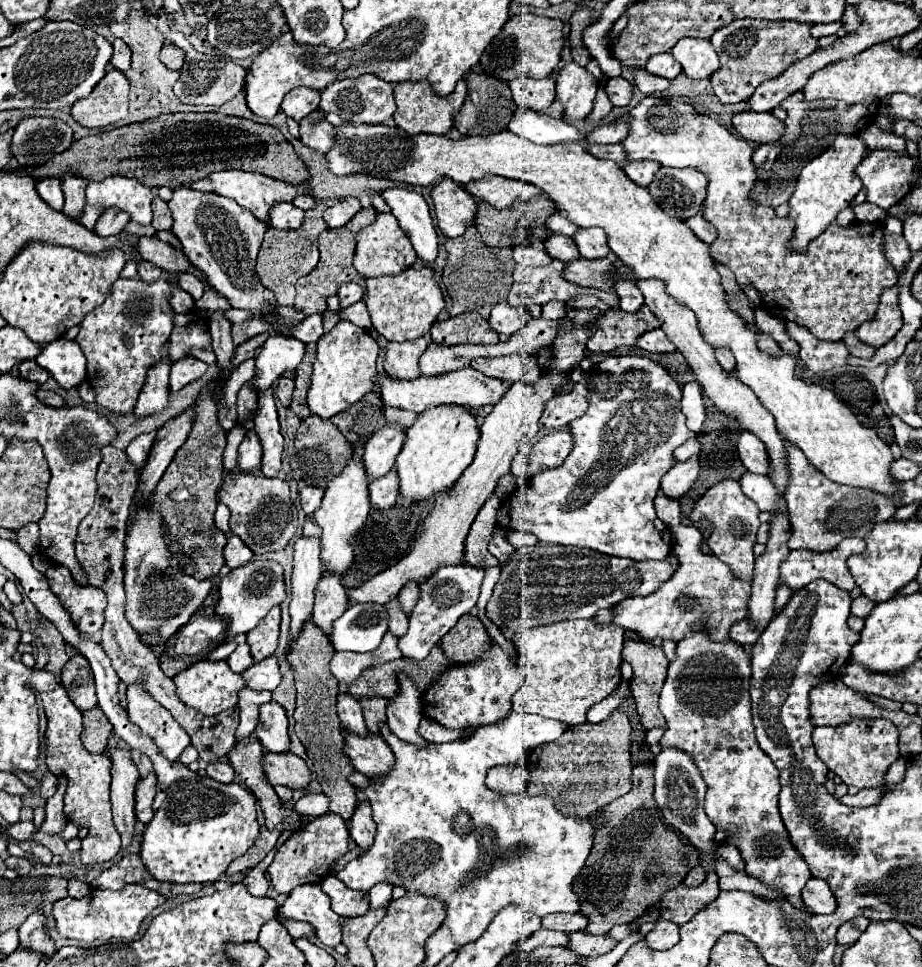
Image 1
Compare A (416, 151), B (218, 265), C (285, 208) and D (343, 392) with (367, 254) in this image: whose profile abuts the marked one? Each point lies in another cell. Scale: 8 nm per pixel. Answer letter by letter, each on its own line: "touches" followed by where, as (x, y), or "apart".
A: apart
B: apart
C: apart
D: apart

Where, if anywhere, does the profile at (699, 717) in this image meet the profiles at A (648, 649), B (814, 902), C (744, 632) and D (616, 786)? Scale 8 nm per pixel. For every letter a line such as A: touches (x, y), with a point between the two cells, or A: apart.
A: touches (659, 695)
B: touches (802, 897)
C: touches (738, 643)
D: apart

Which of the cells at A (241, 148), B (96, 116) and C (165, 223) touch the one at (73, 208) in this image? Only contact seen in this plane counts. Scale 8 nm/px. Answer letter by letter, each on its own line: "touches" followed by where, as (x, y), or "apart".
A: touches (75, 175)
B: apart
C: apart

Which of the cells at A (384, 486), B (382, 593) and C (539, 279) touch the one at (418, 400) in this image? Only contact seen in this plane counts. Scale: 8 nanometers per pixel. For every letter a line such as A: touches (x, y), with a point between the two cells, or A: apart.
A: apart
B: touches (503, 395)
C: apart

